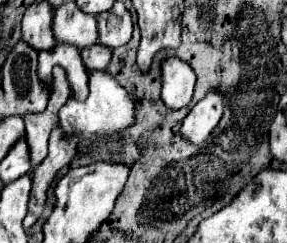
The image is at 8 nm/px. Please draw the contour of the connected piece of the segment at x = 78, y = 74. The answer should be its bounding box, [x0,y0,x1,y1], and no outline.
[39,43,89,99]

